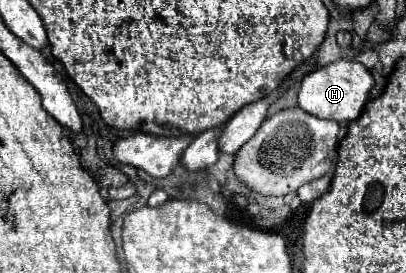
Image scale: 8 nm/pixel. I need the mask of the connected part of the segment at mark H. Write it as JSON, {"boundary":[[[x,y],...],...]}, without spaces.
{"boundary":[[[334,61],[326,67],[320,67],[312,73],[308,73],[302,79],[302,87],[298,93],[298,105],[320,117],[320,119],[334,119],[334,121],[356,121],[364,109],[364,105],[370,101],[370,91],[374,87],[372,73],[356,61]]]}

